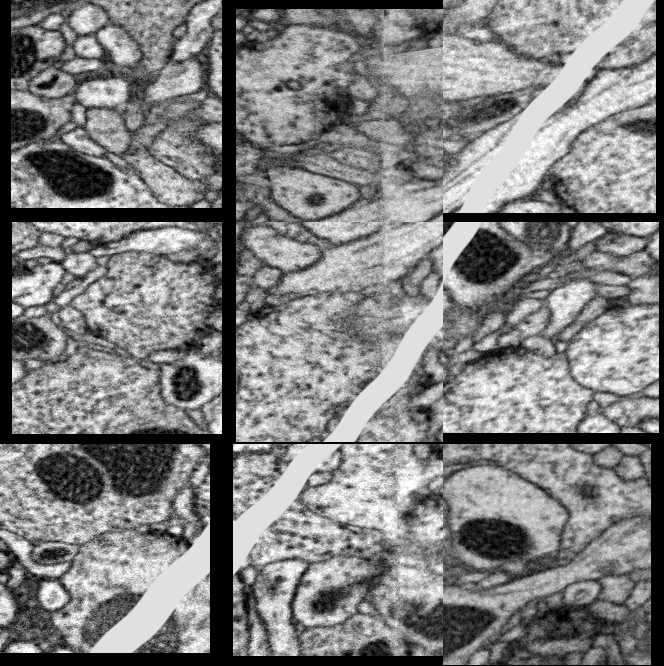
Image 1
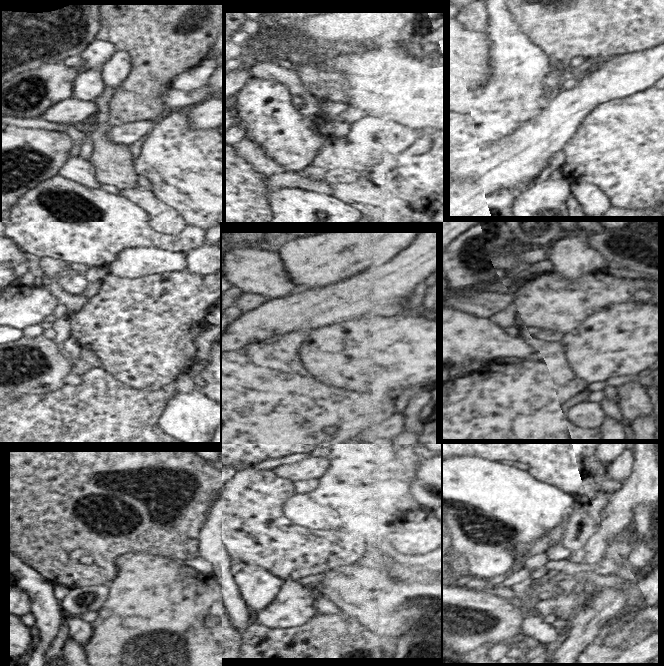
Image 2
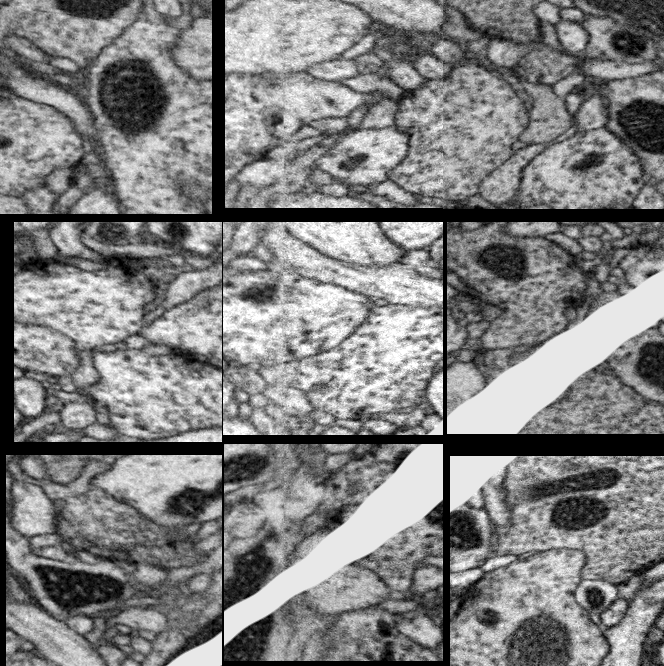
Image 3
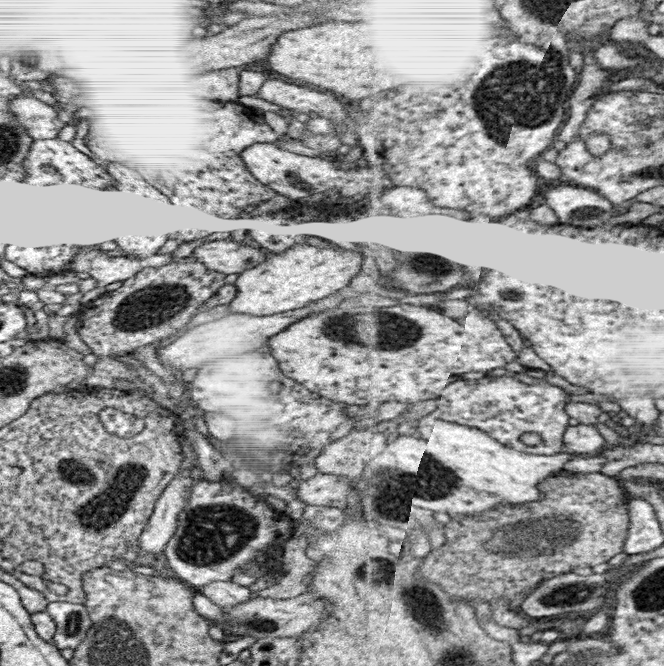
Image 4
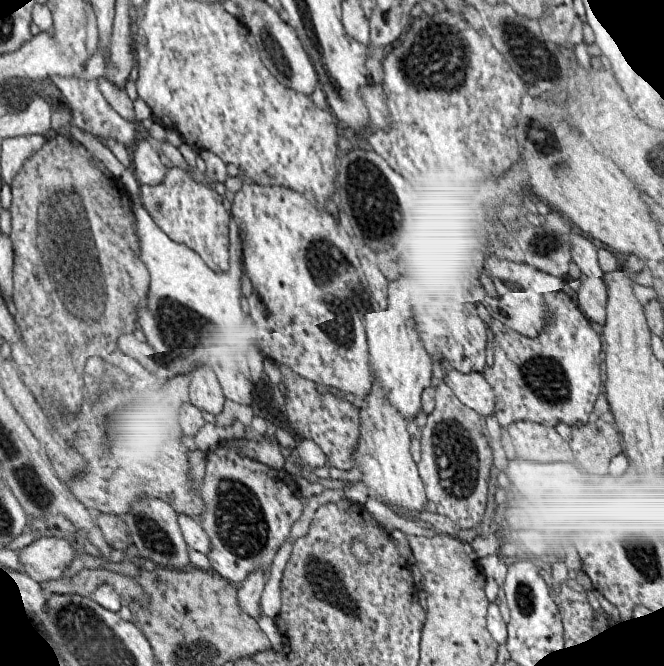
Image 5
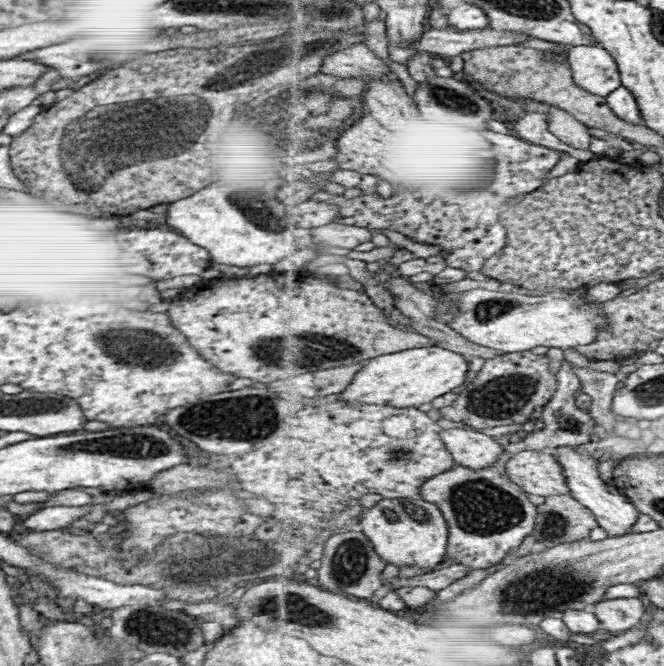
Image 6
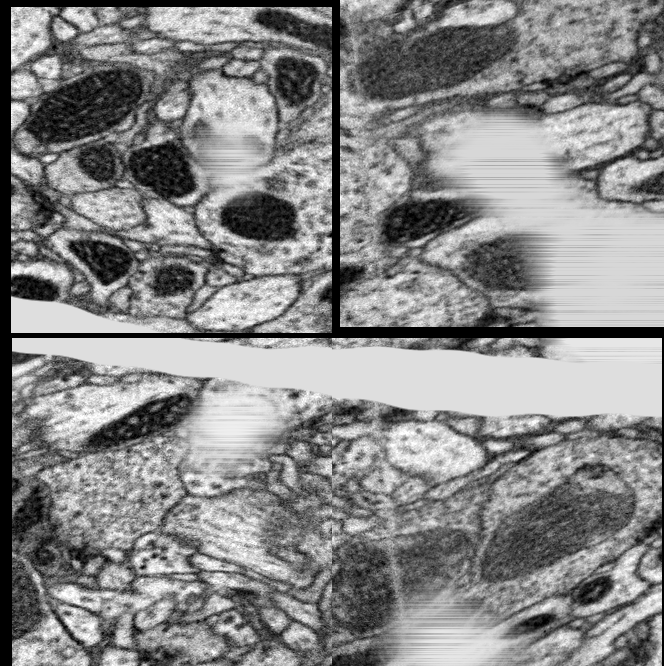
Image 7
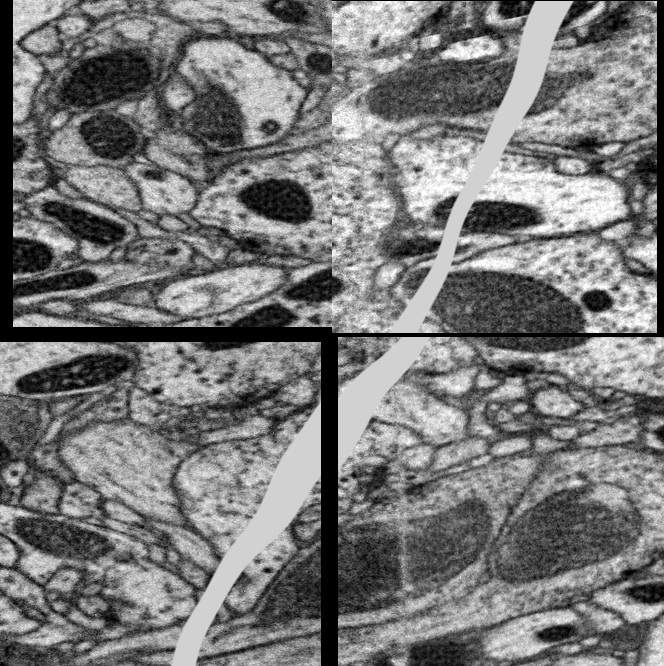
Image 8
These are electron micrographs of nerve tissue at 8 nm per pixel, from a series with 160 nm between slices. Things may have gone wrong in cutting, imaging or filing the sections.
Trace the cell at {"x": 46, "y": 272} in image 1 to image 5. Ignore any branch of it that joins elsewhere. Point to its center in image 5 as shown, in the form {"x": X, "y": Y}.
{"x": 535, "y": 642}

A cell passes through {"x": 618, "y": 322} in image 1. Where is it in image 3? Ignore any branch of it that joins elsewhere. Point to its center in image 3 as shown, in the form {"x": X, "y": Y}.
{"x": 30, "y": 348}

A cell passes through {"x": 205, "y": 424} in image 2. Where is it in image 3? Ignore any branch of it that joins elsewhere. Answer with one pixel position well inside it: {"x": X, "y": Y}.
{"x": 452, "y": 391}

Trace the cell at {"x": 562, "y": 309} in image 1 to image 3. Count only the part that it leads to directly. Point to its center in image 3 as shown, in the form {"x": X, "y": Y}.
{"x": 66, "y": 233}

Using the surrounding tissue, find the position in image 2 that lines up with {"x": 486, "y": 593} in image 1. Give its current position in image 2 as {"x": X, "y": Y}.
{"x": 488, "y": 597}

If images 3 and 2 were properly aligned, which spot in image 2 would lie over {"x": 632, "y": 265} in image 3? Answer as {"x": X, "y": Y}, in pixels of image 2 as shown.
{"x": 27, "y": 299}

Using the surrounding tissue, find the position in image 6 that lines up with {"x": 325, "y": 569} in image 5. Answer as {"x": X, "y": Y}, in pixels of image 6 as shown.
{"x": 540, "y": 225}

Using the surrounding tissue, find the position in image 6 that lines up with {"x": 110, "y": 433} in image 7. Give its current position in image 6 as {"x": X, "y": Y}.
{"x": 572, "y": 293}

